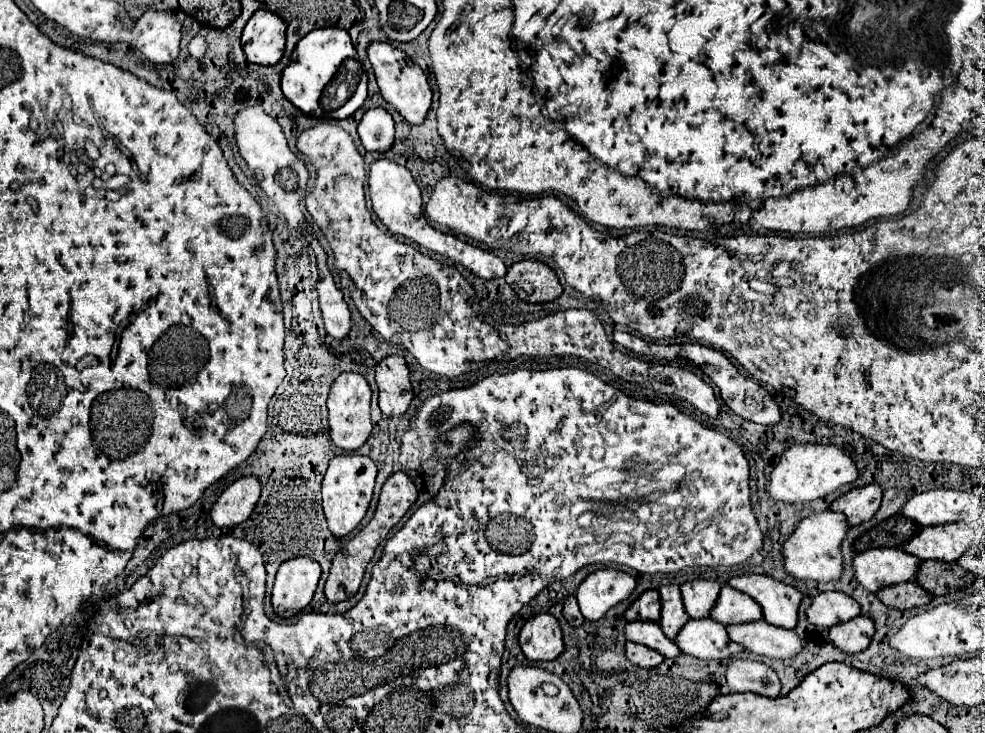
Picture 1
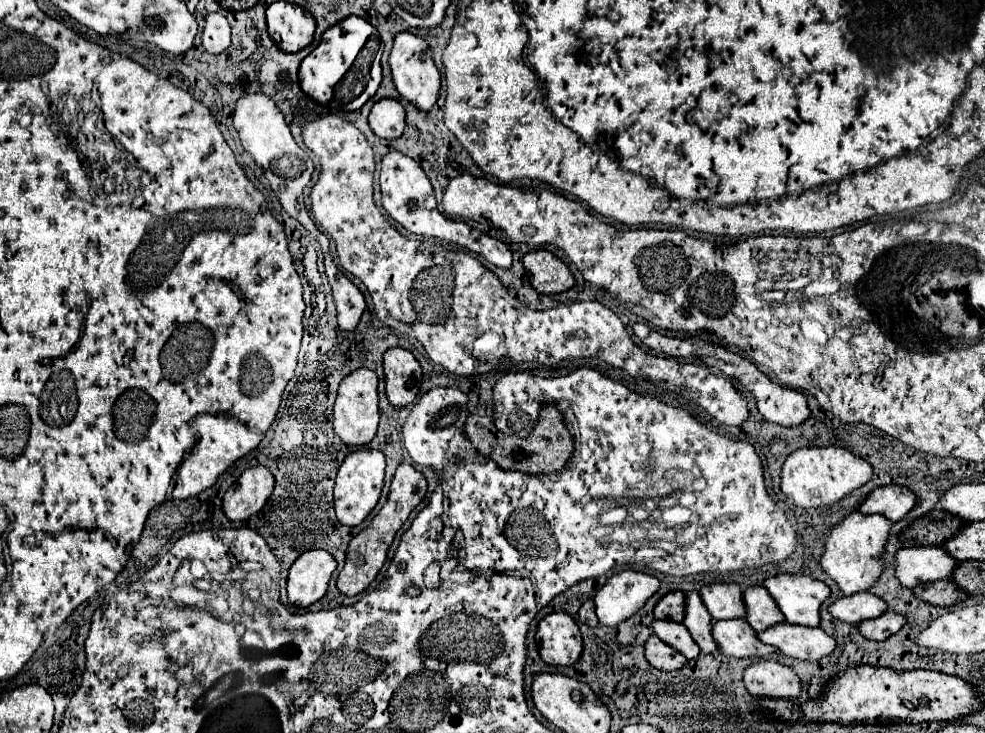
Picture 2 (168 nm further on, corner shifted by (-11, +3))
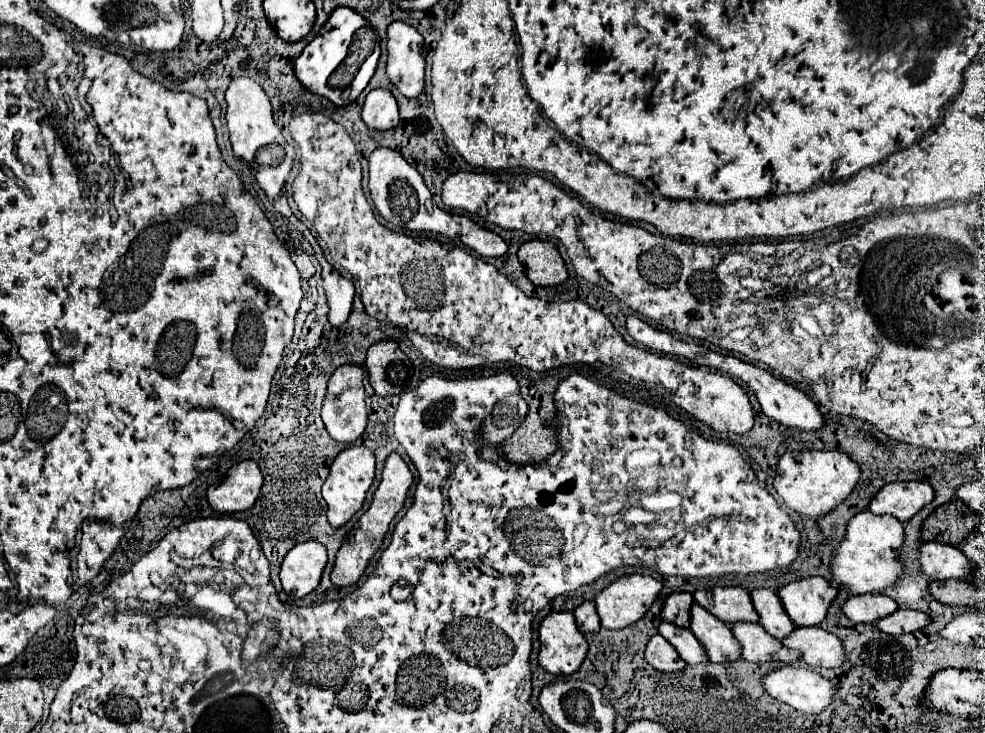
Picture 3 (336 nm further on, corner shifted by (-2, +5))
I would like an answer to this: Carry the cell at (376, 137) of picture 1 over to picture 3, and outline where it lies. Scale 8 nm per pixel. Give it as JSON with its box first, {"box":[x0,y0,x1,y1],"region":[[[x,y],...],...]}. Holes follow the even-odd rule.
{"box":[363,89,399,131],"region":[[[373,89],[369,91],[363,105],[363,121],[377,131],[393,129],[399,123],[397,101],[389,89]]]}

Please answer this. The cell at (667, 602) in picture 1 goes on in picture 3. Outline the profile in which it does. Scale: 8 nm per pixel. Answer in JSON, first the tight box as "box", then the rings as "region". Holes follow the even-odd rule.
{"box":[689,603,741,663],"region":[[[697,603],[691,609],[691,627],[689,627],[699,643],[707,649],[709,661],[713,663],[725,663],[725,661],[737,661],[741,659],[741,647],[739,641],[733,637],[729,625],[719,621],[715,615],[699,607]]]}

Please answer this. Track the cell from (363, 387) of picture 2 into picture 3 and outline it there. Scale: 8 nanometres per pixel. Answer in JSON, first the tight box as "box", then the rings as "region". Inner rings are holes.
{"box":[323,365,367,443],"region":[[[341,365],[329,379],[327,395],[323,399],[323,423],[327,433],[339,443],[357,441],[367,425],[365,409],[365,387],[363,387],[363,369],[359,365]]]}

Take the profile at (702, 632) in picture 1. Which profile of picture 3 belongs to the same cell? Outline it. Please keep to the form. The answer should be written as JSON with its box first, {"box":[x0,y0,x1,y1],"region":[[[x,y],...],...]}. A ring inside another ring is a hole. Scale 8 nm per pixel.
{"box":[731,623,801,663],"region":[[[735,623],[731,627],[733,635],[741,643],[743,659],[753,663],[767,663],[767,661],[779,661],[779,663],[797,663],[801,659],[799,651],[787,649],[781,641],[767,635],[759,623]]]}

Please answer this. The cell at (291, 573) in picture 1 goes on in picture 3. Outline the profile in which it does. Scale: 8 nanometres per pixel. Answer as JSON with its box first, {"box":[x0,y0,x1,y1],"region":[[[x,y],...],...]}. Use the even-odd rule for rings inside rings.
{"box":[281,541,327,597],"region":[[[319,541],[295,545],[281,563],[281,583],[289,597],[305,597],[317,589],[327,563],[327,549]]]}

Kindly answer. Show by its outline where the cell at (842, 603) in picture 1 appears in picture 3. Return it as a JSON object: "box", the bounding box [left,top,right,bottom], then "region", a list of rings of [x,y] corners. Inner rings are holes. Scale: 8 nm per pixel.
{"box":[843,593,899,623],"region":[[[867,593],[855,595],[843,603],[843,613],[855,623],[875,623],[899,609],[899,605],[881,593]]]}

